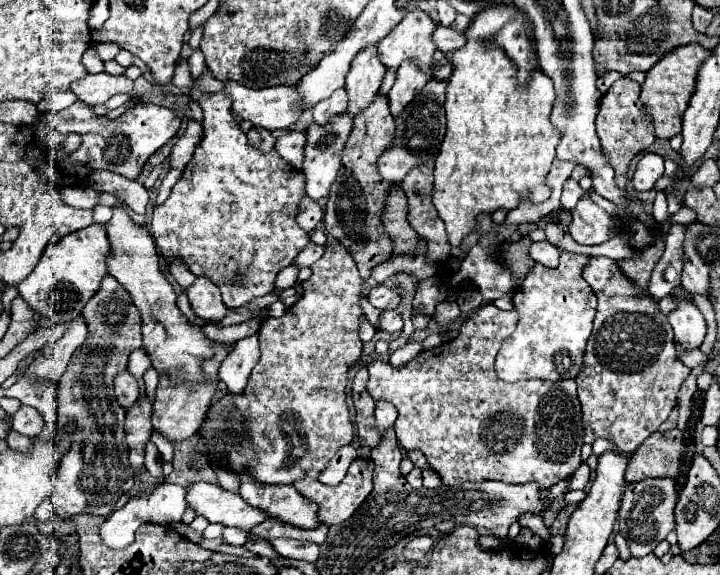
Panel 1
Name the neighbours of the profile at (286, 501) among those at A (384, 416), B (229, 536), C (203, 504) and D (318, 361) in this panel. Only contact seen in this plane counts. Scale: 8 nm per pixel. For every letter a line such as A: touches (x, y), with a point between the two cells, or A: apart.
A: apart
B: apart
C: touches (253, 506)
D: touches (261, 481)

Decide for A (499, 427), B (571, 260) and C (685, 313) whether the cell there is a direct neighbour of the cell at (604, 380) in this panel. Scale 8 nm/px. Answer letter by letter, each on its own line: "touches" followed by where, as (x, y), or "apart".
A: touches (580, 410)
B: touches (593, 317)
C: touches (672, 331)

